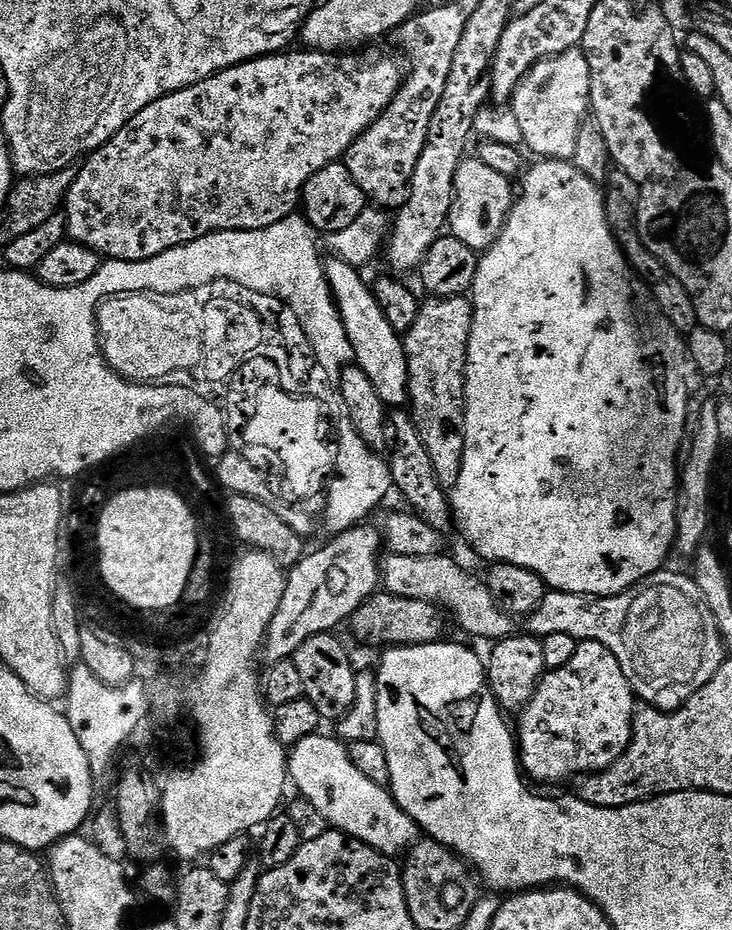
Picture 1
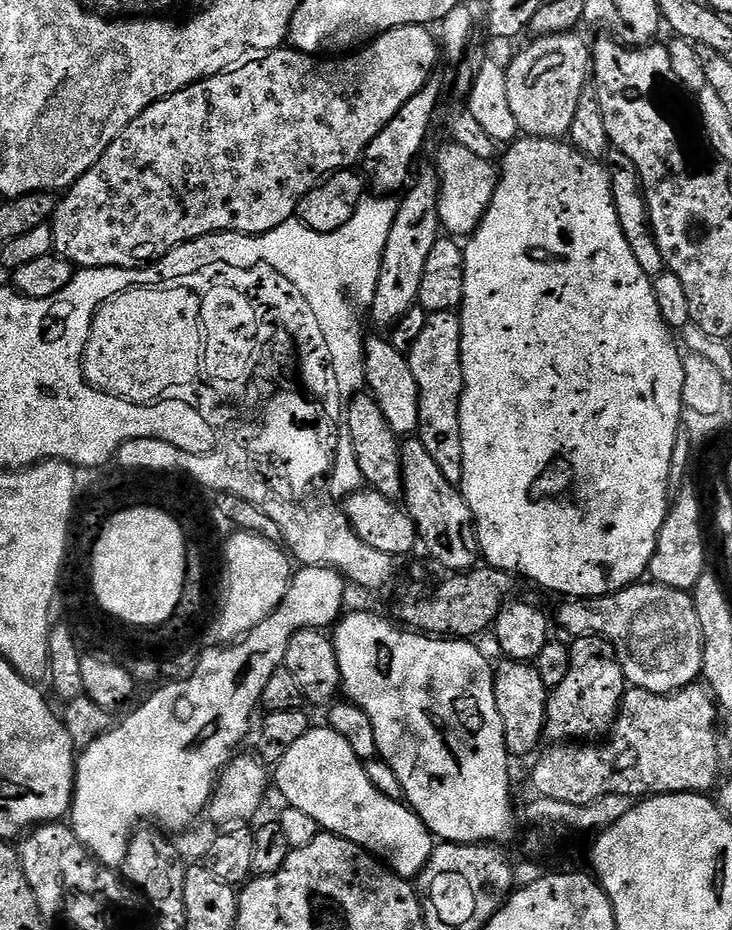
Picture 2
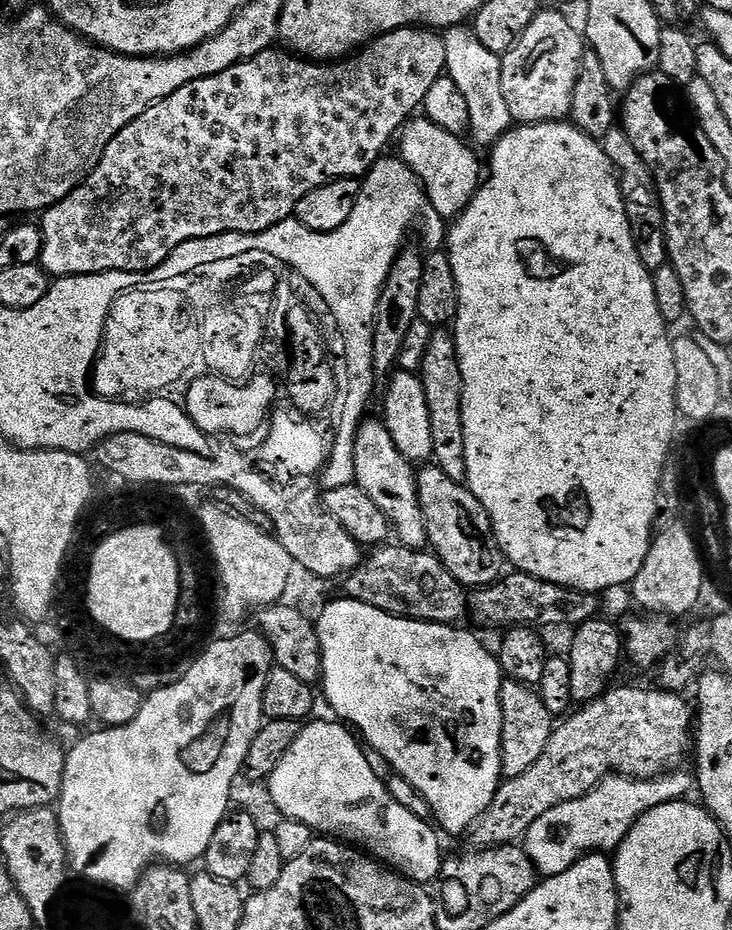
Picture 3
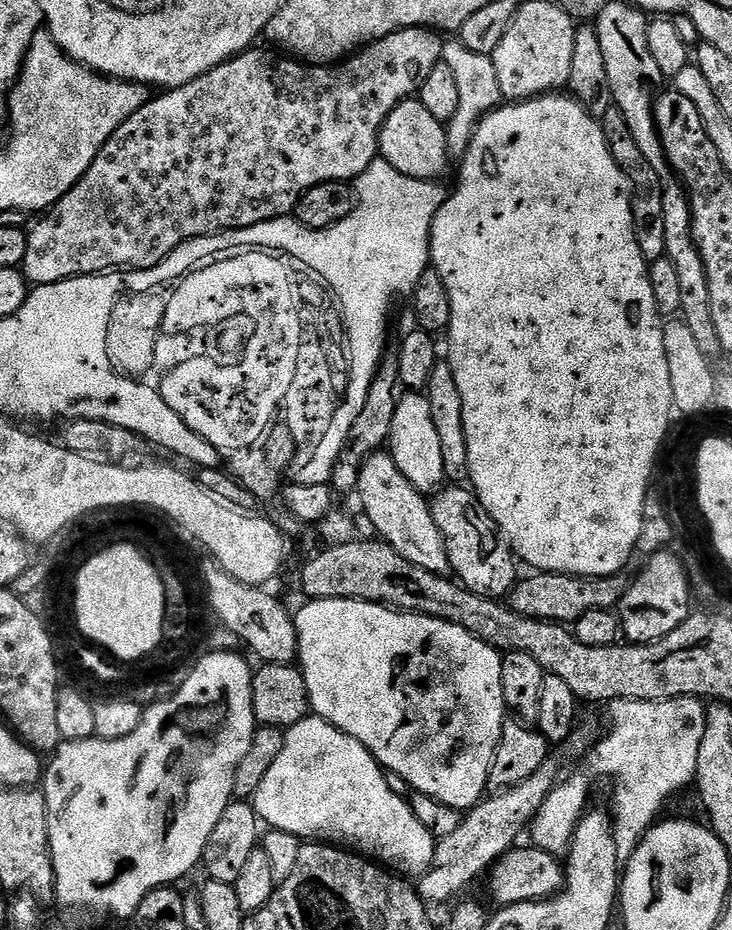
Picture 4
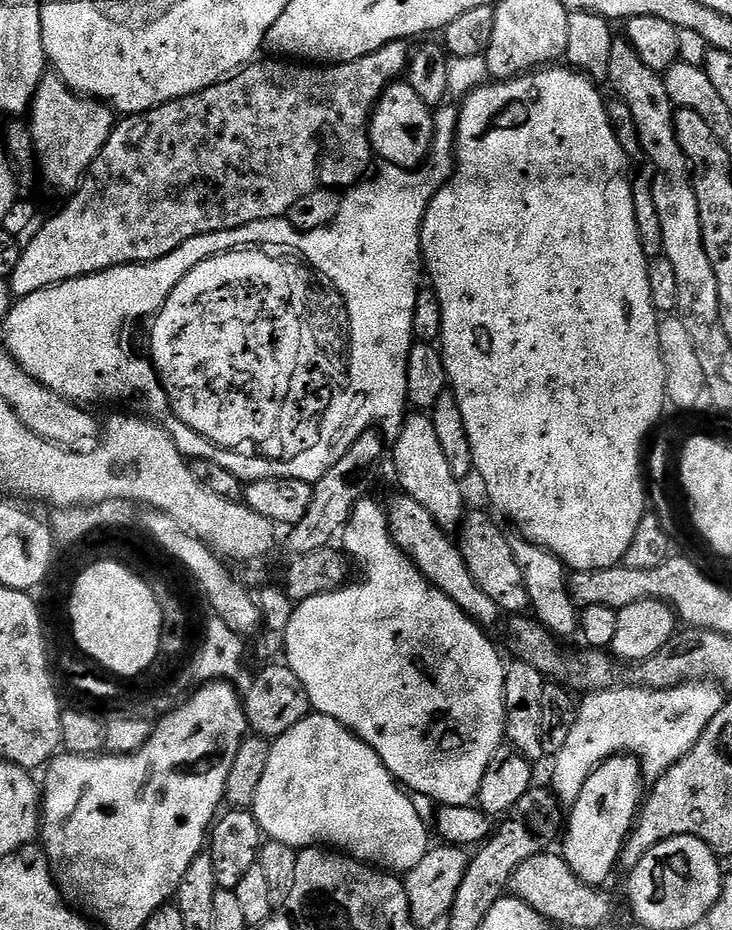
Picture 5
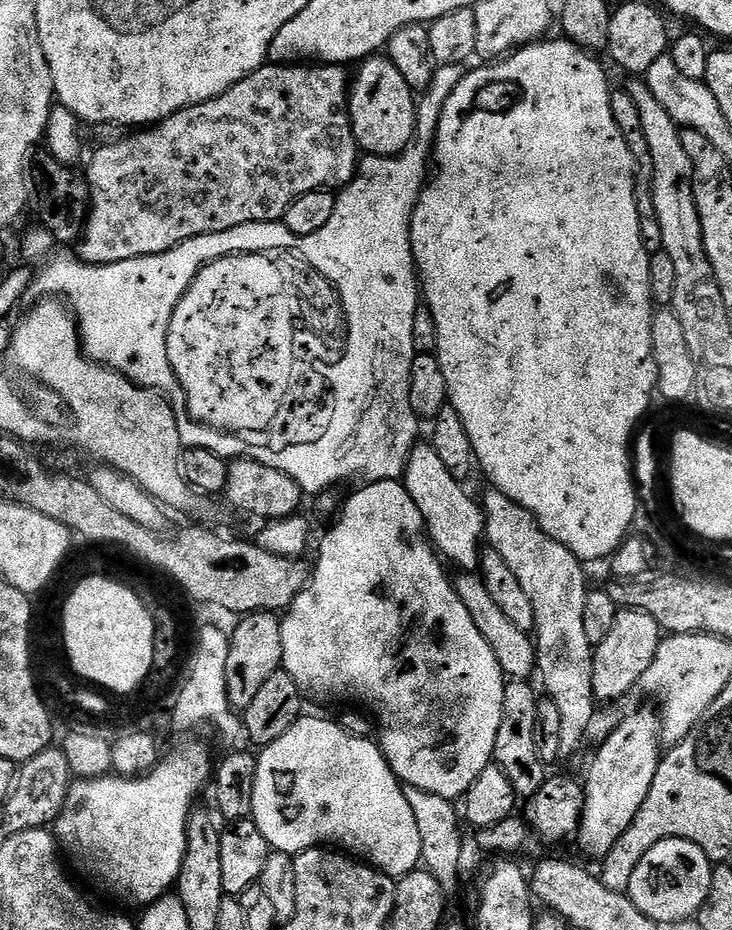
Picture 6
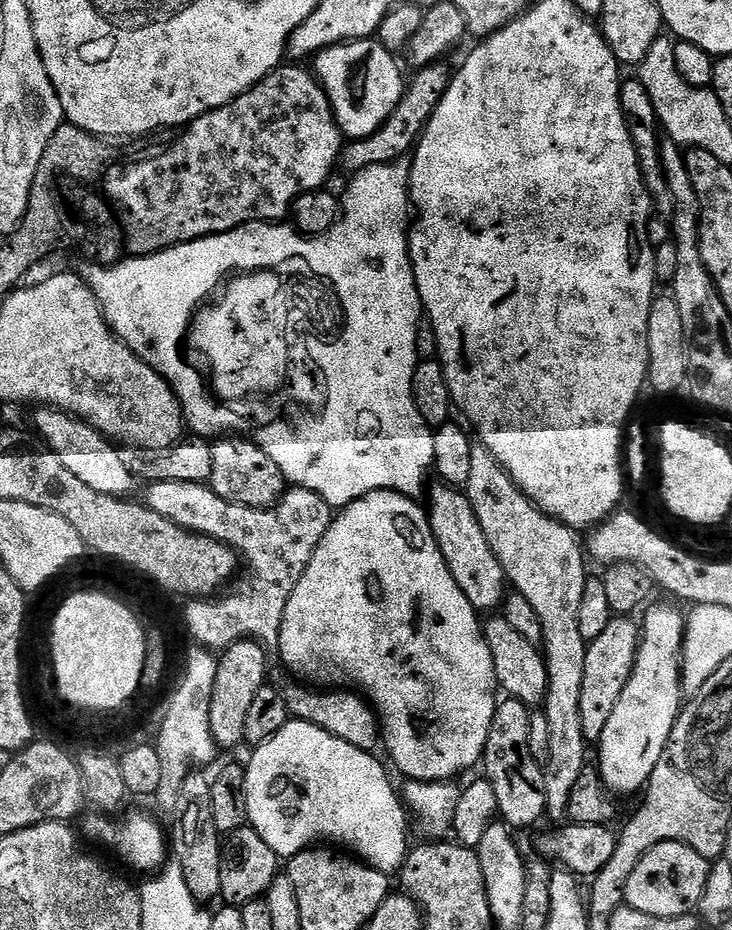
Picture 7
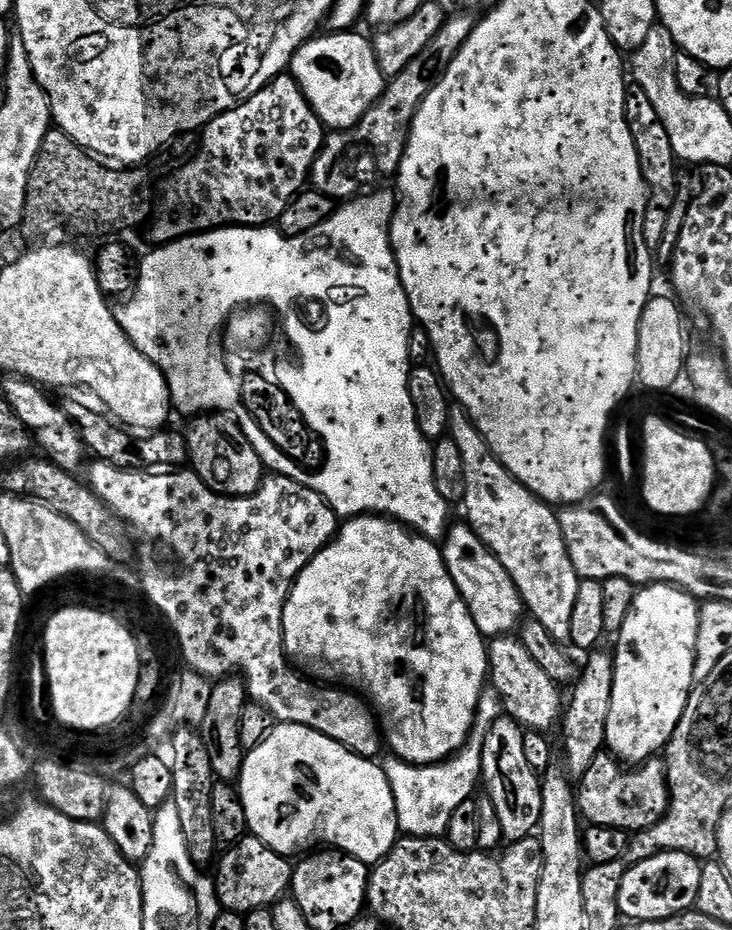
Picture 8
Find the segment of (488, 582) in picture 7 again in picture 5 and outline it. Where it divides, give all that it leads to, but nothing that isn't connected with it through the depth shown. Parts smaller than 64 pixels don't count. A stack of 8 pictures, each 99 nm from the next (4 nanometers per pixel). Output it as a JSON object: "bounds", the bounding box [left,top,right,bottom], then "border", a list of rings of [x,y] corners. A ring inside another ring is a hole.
{"bounds":[390,414,465,530],"border":[[[412,414],[400,428],[400,437],[396,445],[391,445],[390,460],[396,467],[396,480],[400,483],[399,491],[405,496],[414,498],[418,506],[434,518],[434,522],[445,530],[459,529],[465,515],[464,492],[461,481],[454,478],[450,470],[450,462],[446,462],[446,453],[438,442],[438,434],[434,431],[431,415]]]}

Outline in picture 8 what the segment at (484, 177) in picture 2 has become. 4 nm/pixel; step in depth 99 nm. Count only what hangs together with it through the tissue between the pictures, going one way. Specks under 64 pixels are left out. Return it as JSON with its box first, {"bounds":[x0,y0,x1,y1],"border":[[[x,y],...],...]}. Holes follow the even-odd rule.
{"bounds":[290,30,386,130],"border":[[[349,30],[347,32],[334,32],[329,31],[328,36],[323,34],[317,35],[315,38],[307,40],[307,42],[300,47],[297,52],[292,56],[292,63],[290,65],[290,75],[298,82],[298,86],[302,90],[302,94],[310,102],[310,106],[318,114],[318,118],[324,123],[325,129],[328,130],[343,130],[345,128],[353,128],[354,125],[359,122],[373,108],[375,104],[380,100],[380,96],[384,93],[386,87],[386,78],[382,74],[382,70],[378,64],[378,58],[376,57],[376,51],[372,49],[372,40],[369,37],[364,37],[360,30]]]}

